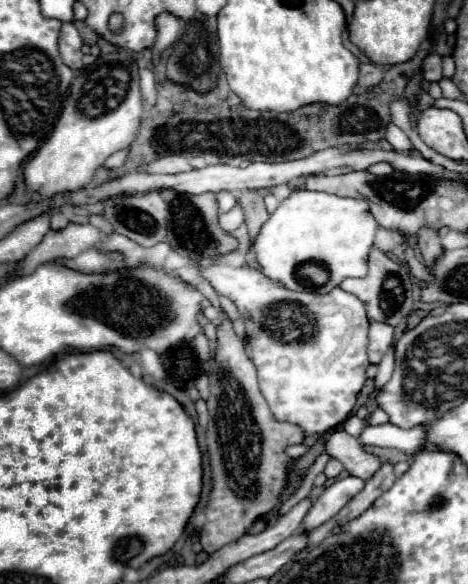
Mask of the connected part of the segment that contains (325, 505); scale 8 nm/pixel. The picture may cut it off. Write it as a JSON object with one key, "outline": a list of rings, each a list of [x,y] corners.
{"outline":[[[347,476],[341,480],[335,480],[331,486],[325,488],[325,492],[315,500],[311,510],[307,512],[303,520],[303,528],[309,532],[321,524],[325,524],[329,518],[333,518],[353,496],[357,496],[363,490],[363,480],[355,476]]]}

